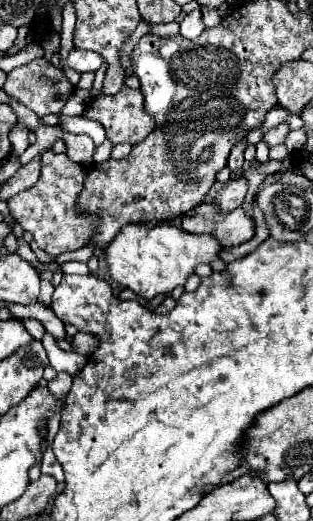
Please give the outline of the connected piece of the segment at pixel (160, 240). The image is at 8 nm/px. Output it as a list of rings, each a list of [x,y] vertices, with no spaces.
[[[126,224],[106,248],[110,276],[130,288],[144,300],[168,296],[174,288],[184,286],[198,264],[212,264],[220,258],[222,246],[212,234],[188,234],[172,224]]]

